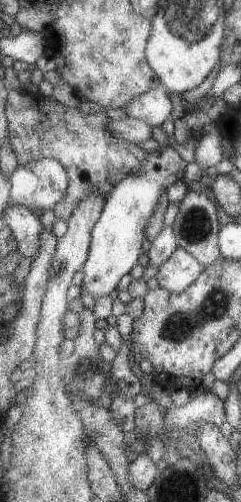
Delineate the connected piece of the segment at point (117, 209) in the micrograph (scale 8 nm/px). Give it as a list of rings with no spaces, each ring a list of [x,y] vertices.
[[[167,144],[159,152],[150,154],[146,166],[139,172],[124,179],[106,202],[101,219],[96,223],[92,233],[92,242],[85,262],[82,292],[92,295],[97,300],[113,294],[125,274],[133,270],[143,253],[146,229],[158,205],[161,194],[171,184],[185,177],[188,164],[181,154]]]

